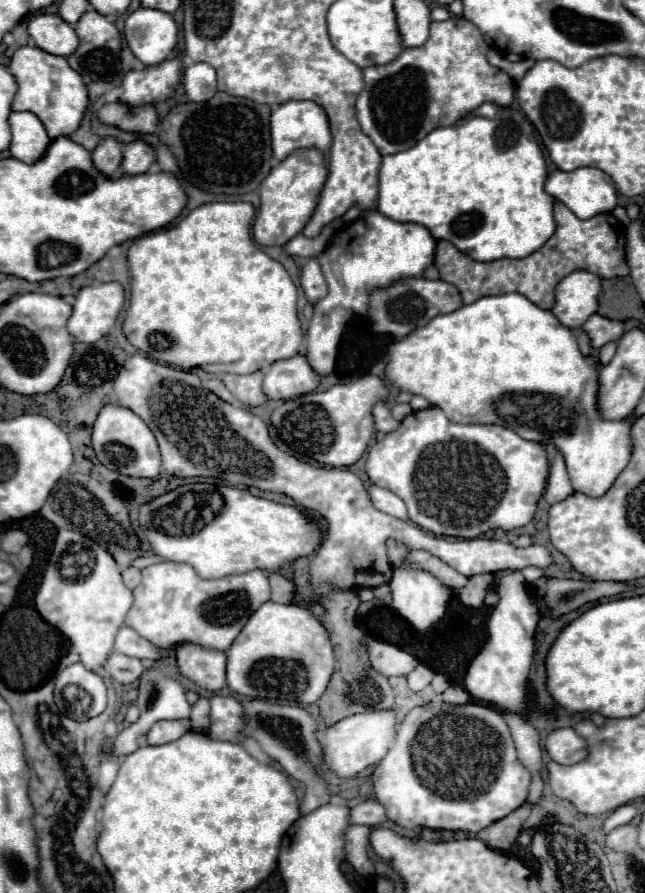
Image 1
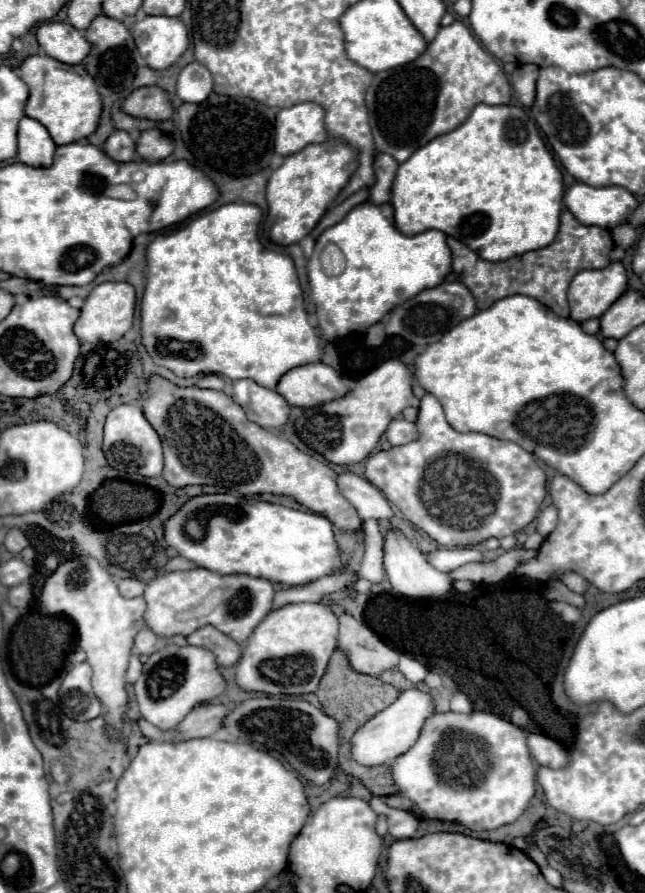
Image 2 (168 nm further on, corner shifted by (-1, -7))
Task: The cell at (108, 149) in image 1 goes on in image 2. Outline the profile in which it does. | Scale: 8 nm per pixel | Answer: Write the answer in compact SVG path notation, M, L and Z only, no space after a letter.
M116 130L112 132L112 136L106 140L106 144L102 146L102 150L116 162L132 162L136 158L134 154L134 148L136 142L134 138L128 134L128 132L122 132L122 130Z

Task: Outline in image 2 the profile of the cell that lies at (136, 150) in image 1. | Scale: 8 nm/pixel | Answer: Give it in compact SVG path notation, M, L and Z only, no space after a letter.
M158 130L142 132L136 142L136 152L138 152L140 160L144 160L148 164L164 162L172 154L172 150L174 150L172 140L164 134L160 134Z

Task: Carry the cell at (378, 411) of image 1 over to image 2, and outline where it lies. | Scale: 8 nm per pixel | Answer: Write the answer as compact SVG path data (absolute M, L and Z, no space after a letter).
M394 418L386 430L386 438L392 446L412 442L416 438L416 424L406 422L404 418Z

